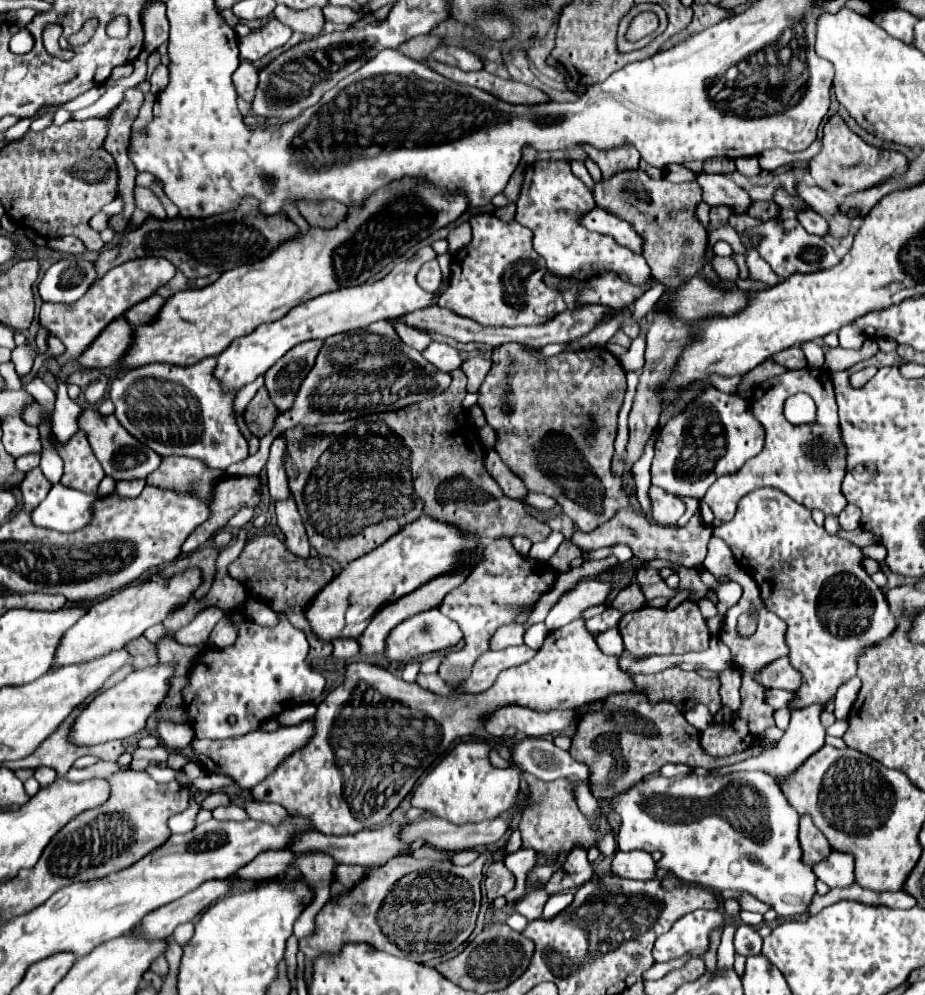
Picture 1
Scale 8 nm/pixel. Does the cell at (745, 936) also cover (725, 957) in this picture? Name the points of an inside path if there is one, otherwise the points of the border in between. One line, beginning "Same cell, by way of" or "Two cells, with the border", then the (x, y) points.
Two cells, with the border (735, 954), (734, 937), (737, 928)

